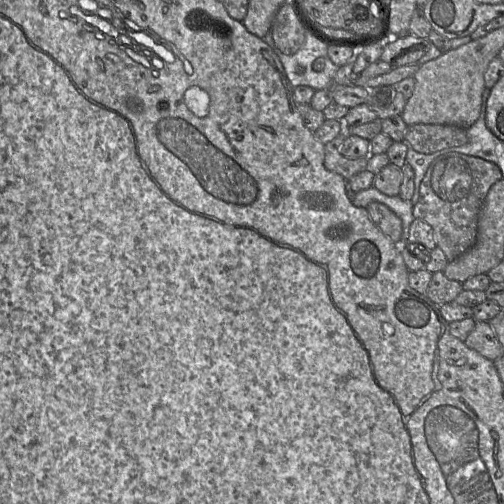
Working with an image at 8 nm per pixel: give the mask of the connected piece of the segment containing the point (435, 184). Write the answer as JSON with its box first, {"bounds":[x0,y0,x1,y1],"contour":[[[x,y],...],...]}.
{"bounds":[413,152,502,262],"contour":[[[458,152],[442,154],[430,164],[419,186],[419,199],[413,205],[413,216],[432,227],[434,240],[449,262],[474,246],[478,214],[490,188],[502,178],[496,164]]]}

